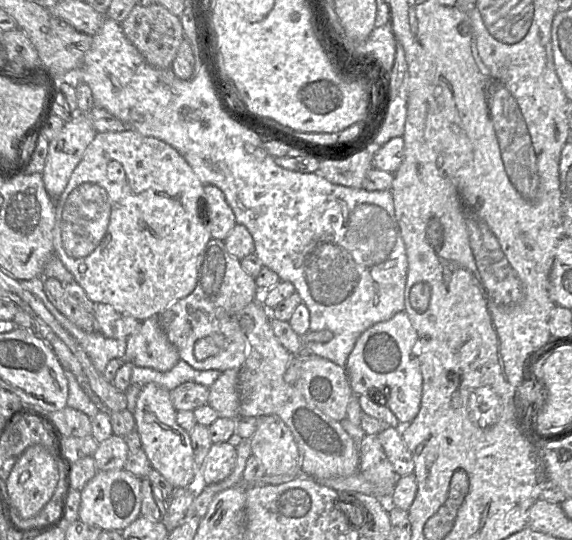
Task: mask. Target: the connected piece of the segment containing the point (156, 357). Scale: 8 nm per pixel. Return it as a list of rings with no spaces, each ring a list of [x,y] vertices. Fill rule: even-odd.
[[[155,316],[143,320],[139,329],[127,337],[124,361],[135,366],[166,372],[179,359],[177,349],[168,340]]]

